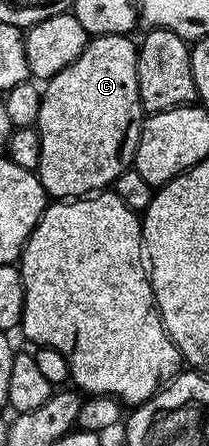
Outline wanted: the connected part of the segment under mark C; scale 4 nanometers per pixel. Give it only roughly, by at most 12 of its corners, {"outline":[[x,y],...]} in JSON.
{"outline":[[98,34],[47,79],[36,131],[52,200],[136,161],[138,46]]}

